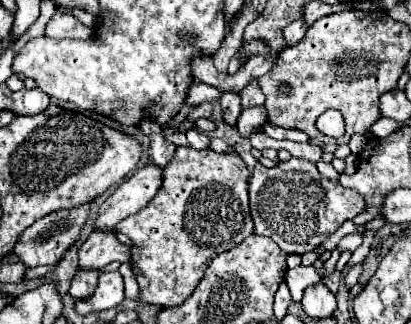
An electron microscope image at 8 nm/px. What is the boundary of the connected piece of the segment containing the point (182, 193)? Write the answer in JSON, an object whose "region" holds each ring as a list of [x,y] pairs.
{"region":[[[177,148],[171,162],[165,166],[163,186],[157,196],[143,210],[121,220],[115,226],[117,232],[125,232],[133,240],[131,266],[141,288],[141,302],[157,304],[163,308],[183,304],[193,294],[211,260],[221,252],[235,248],[253,234],[247,180],[249,170],[235,148],[231,148],[229,152],[215,152],[211,148]]]}

